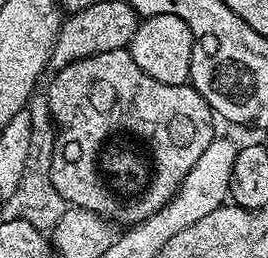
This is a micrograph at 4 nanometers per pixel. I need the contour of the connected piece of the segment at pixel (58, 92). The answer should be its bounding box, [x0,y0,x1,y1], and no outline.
[48,49,216,224]

